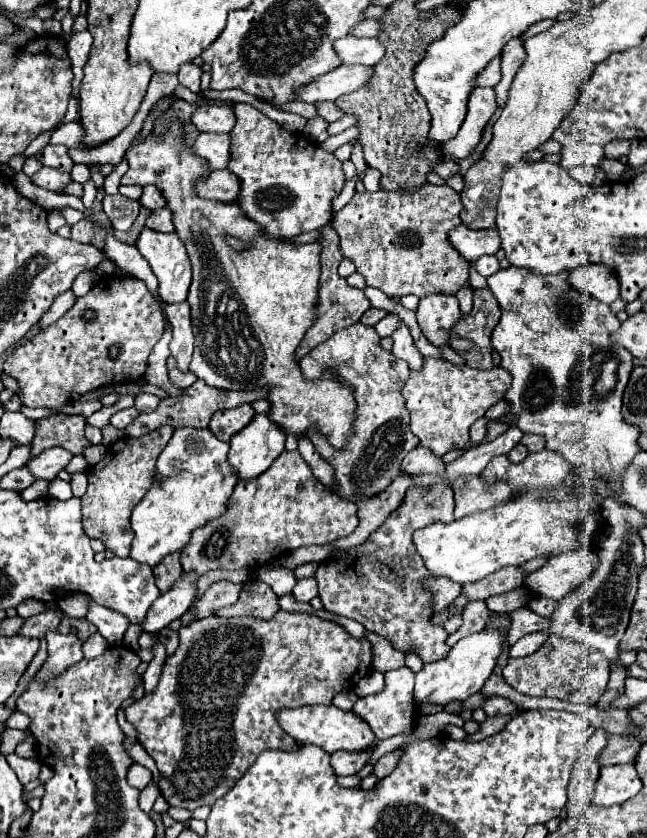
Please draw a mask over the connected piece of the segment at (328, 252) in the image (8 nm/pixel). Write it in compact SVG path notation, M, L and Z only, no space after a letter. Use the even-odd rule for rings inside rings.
M325 225L325 227L321 227L321 233L323 233L323 237L319 239L319 243L323 245L323 253L321 253L321 281L319 281L317 323L307 331L307 335L305 335L299 351L297 351L297 357L303 357L315 345L327 341L335 331L345 329L345 327L357 323L361 319L361 315L371 307L371 301L365 297L365 293L361 289L349 287L347 281L343 277L339 277L339 273L337 273L337 267L339 267L339 263L343 259L341 249L339 249L339 235L337 235L337 231L331 229L329 225Z

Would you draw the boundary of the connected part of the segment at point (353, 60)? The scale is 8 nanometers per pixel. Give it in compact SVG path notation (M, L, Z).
M345 37L345 39L337 39L335 47L345 65L357 65L357 63L359 65L377 65L385 55L385 47L379 39Z

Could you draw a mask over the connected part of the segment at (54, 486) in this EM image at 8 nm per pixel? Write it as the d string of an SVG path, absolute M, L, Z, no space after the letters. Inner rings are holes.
M53 479L53 481L49 483L49 495L51 495L53 499L67 501L67 499L71 499L71 497L73 497L73 493L71 493L71 485L69 485L67 481Z

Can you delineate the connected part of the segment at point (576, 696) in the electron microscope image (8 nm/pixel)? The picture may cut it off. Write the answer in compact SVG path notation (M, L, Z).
M549 635L545 645L535 651L533 655L521 657L521 659L509 659L507 667L503 669L505 681L517 689L523 695L531 697L555 697L571 703L587 703L595 705L599 697L605 693L607 681L609 681L609 661L601 651L563 639L559 635Z

